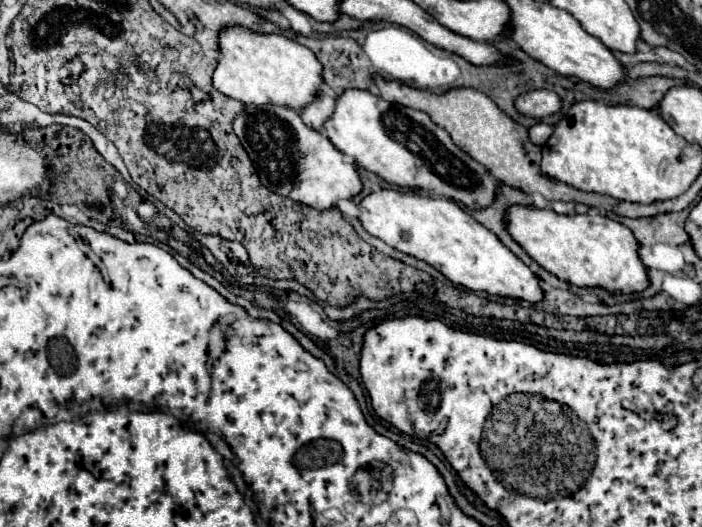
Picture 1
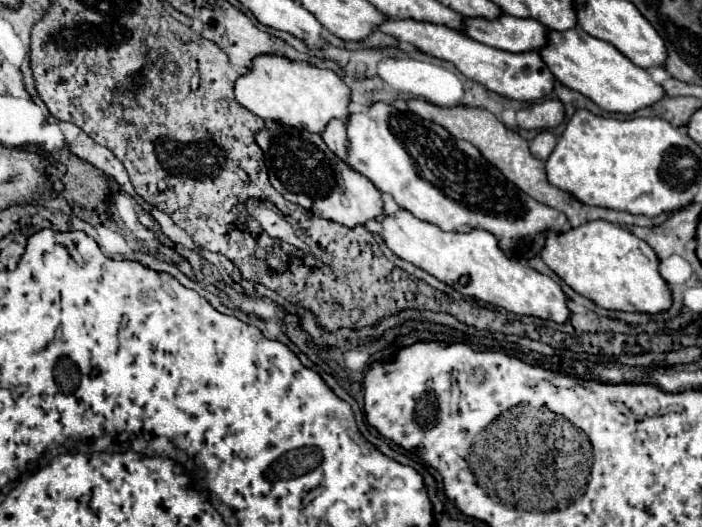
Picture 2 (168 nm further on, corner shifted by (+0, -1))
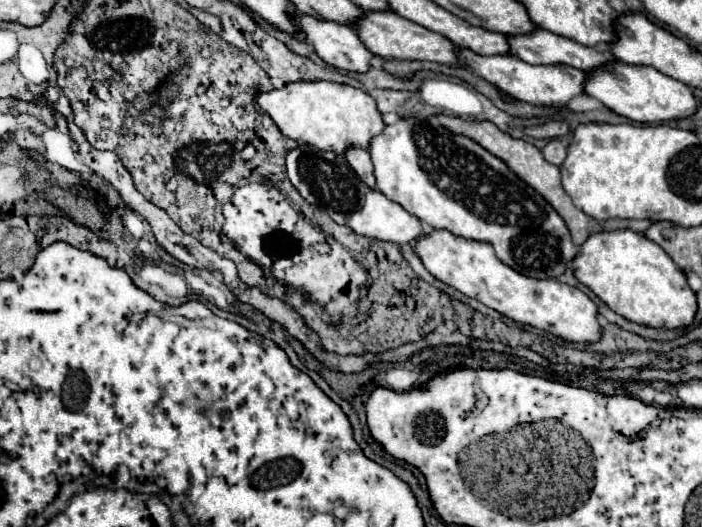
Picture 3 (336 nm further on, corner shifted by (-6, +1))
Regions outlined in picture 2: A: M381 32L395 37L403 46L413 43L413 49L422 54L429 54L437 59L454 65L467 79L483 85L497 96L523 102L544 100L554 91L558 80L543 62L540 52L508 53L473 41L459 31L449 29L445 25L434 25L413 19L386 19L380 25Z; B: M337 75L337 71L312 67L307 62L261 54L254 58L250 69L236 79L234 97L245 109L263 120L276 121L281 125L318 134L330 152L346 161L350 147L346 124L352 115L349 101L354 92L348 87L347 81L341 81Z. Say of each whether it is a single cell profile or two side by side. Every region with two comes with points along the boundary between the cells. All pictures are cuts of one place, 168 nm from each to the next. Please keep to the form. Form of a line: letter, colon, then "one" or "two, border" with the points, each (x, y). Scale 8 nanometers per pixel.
A: one
B: two, border (345, 124), (339, 118), (333, 118), (321, 131), (320, 136)

